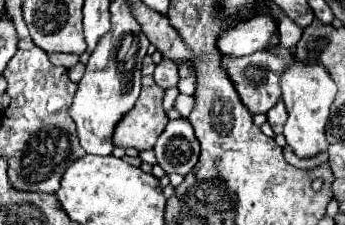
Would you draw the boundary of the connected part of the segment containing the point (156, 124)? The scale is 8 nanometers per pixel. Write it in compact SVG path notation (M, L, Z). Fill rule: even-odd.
M147 54L143 59L141 96L137 104L131 108L129 114L121 118L121 124L117 124L113 132L113 144L121 148L137 148L137 150L149 150L153 148L157 136L163 132L165 124L169 122L161 100L163 90L157 88L153 80L155 62Z

